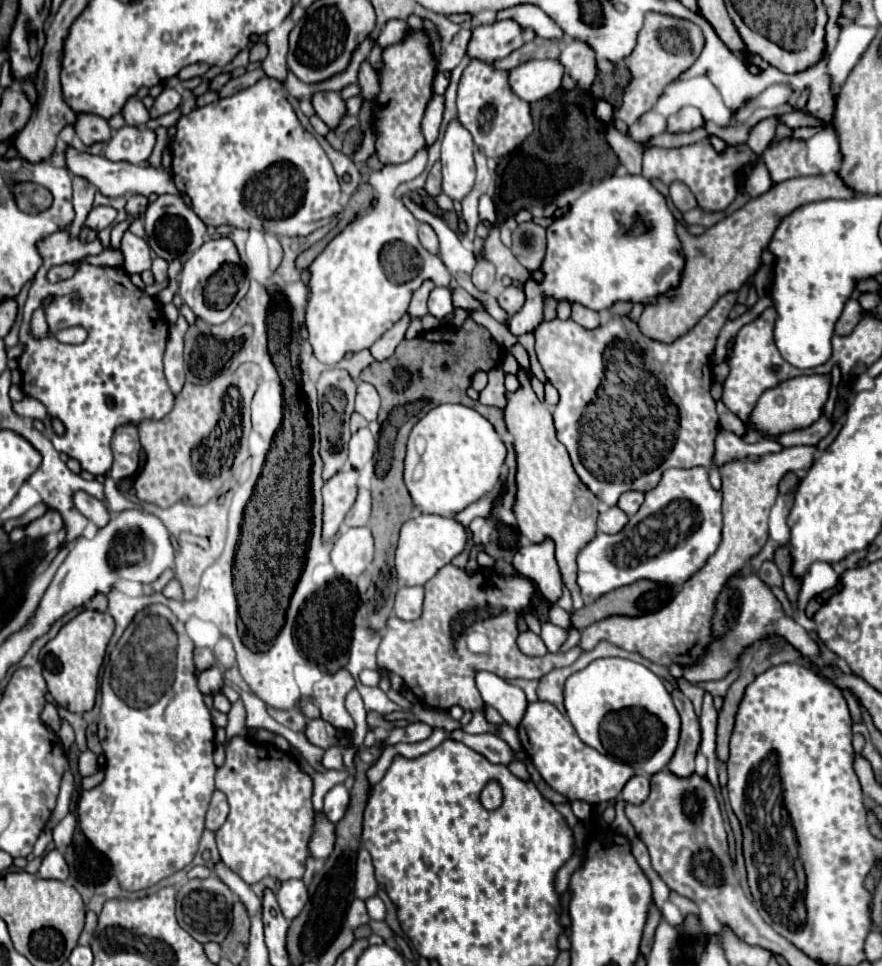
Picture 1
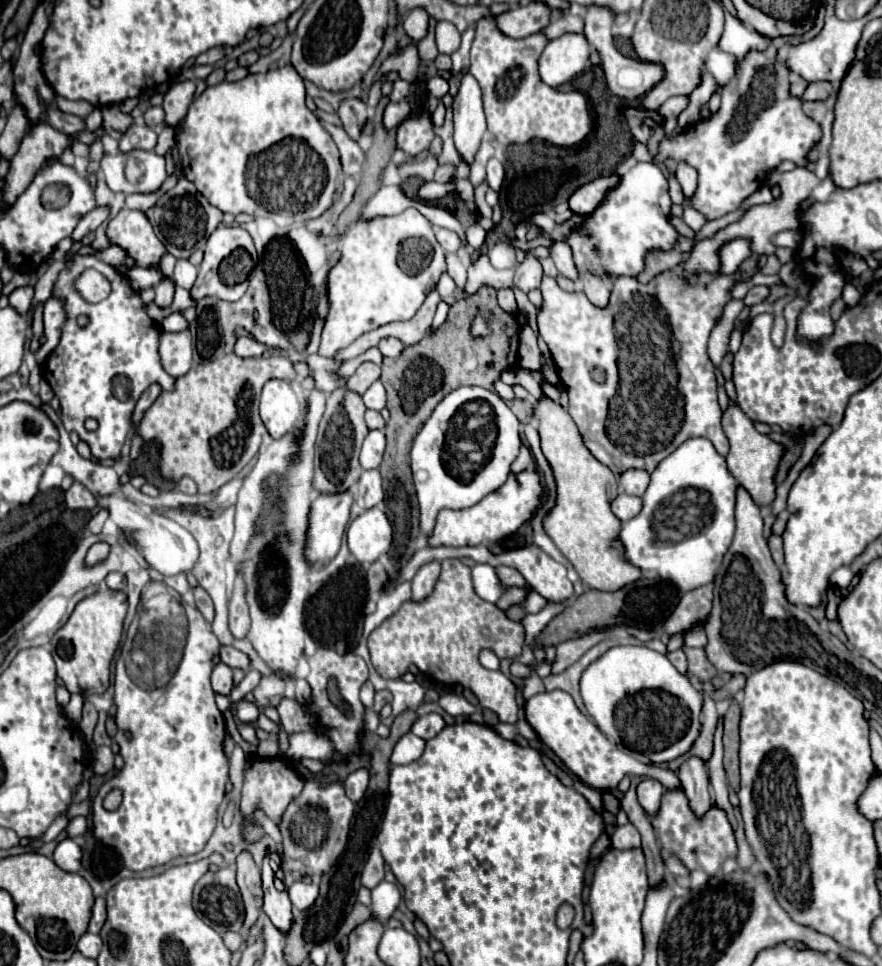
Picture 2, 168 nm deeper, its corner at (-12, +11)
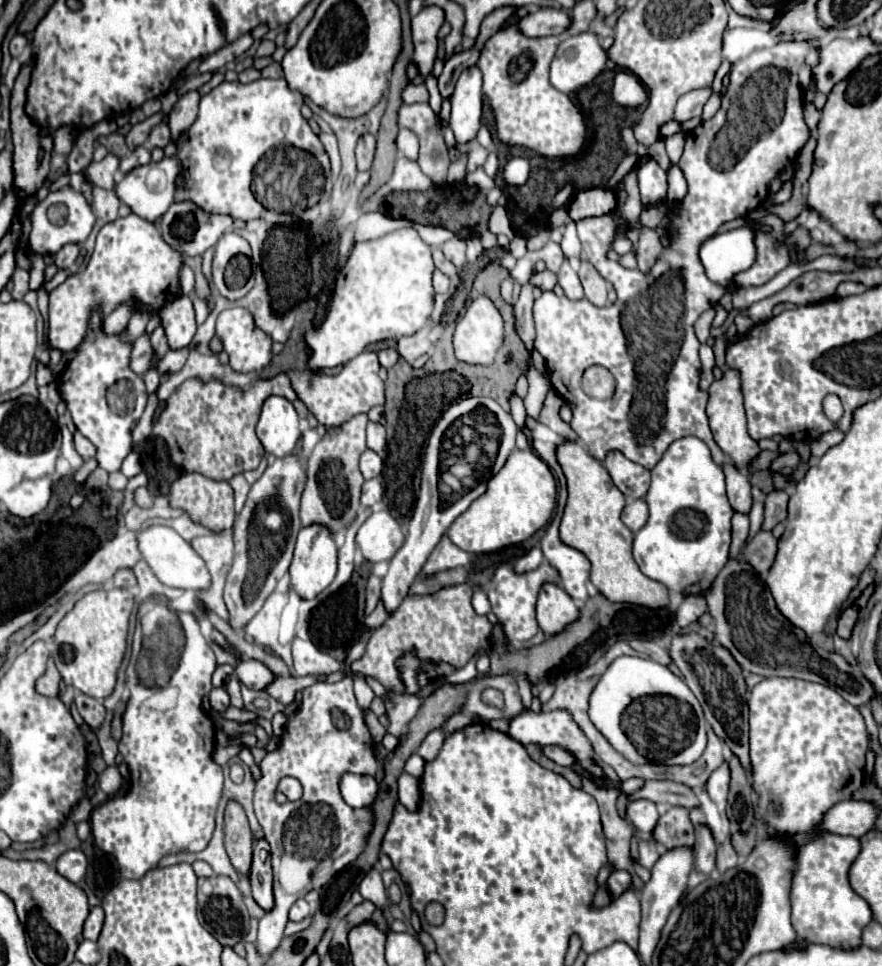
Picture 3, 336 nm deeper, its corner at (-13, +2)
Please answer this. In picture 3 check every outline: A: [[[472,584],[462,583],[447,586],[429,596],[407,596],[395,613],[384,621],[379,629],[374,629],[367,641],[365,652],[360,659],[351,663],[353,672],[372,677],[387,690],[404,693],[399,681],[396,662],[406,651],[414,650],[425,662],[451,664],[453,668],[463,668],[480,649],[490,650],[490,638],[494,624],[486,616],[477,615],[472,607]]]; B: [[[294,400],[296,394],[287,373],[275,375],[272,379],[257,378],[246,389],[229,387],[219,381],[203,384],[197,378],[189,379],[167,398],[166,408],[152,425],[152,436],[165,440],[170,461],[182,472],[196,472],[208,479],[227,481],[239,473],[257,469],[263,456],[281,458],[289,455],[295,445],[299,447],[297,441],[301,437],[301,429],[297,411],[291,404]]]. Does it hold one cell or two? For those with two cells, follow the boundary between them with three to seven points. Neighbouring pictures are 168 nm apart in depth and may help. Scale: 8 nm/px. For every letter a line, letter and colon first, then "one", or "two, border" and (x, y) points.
A: one
B: two, border (290, 402), (282, 396), (271, 395), (261, 406), (255, 426), (255, 433), (267, 455)

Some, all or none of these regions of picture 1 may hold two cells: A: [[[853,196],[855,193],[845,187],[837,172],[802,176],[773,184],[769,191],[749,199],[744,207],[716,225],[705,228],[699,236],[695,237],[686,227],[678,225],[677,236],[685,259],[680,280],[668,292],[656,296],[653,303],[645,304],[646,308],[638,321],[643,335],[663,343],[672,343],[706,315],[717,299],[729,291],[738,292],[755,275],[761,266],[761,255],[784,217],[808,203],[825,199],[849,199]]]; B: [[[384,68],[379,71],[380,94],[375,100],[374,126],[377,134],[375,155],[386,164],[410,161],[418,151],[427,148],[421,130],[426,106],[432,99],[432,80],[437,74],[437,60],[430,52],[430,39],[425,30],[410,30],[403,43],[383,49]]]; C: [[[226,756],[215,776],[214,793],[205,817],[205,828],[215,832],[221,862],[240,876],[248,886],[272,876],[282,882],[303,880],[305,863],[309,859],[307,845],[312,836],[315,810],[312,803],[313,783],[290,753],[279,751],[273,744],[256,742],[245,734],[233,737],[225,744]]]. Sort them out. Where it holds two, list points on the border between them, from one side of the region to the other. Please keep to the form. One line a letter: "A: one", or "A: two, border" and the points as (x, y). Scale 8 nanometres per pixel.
A: one
B: one
C: two, border (216, 790), (218, 789), (225, 796), (228, 811), (225, 820), (214, 831)

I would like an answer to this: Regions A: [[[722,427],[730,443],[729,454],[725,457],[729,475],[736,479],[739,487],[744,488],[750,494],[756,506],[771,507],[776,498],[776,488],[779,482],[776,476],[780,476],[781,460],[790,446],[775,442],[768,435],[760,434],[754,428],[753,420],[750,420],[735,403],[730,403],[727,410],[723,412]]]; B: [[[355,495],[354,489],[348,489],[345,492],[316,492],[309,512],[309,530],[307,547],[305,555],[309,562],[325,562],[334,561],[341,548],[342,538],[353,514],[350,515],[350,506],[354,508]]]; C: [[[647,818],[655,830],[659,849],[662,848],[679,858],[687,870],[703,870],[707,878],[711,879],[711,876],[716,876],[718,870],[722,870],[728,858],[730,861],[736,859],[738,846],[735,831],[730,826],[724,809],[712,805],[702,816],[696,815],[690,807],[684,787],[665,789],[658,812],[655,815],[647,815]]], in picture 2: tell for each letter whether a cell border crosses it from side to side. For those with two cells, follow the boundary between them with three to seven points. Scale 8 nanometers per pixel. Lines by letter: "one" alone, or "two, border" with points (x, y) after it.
A: one
B: one
C: one

